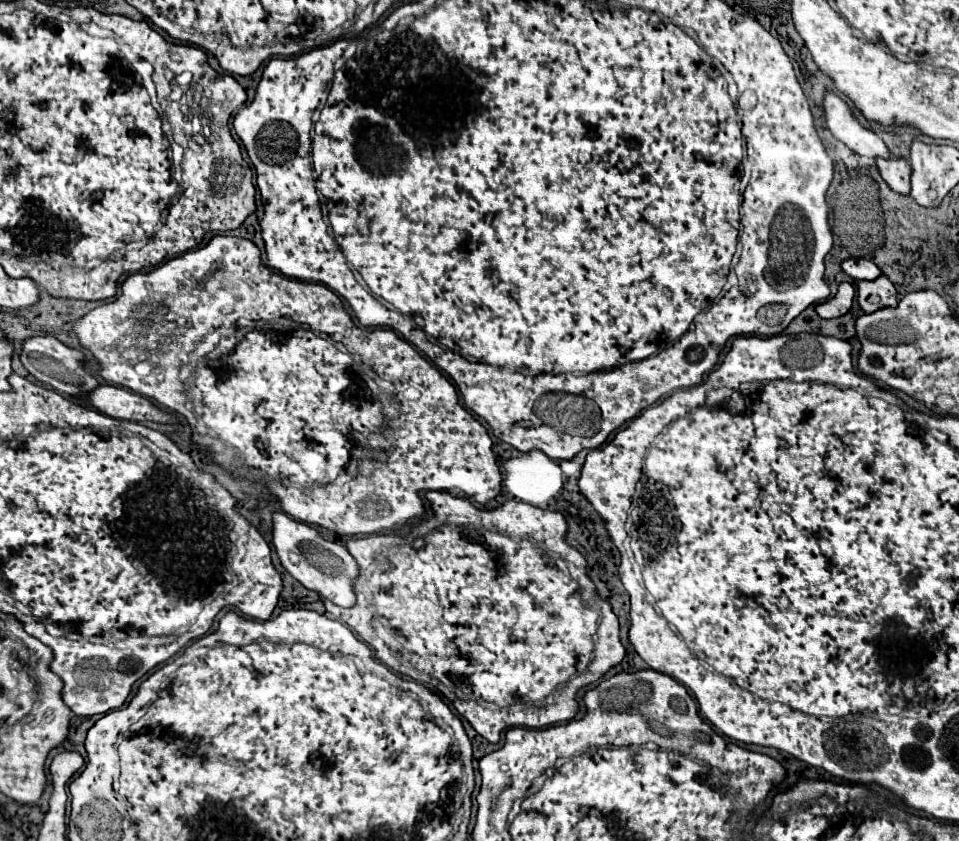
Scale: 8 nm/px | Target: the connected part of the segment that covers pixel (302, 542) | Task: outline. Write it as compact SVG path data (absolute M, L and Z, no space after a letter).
M279 511L273 515L273 545L277 549L281 565L307 589L319 593L321 599L331 599L335 605L355 605L353 579L357 579L359 569L355 559L339 541L329 541L317 531L317 527L301 523L289 517L287 513Z

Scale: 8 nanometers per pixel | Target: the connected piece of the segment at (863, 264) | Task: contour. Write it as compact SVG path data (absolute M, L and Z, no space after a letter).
M847 259L841 263L841 267L849 277L853 277L857 281L863 281L863 279L873 281L879 275L883 275L883 271L871 259Z

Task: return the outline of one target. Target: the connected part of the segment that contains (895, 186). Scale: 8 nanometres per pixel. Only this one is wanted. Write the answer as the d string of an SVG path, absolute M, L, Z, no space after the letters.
M891 157L889 161L877 159L877 167L879 167L879 173L885 179L885 183L891 187L891 191L895 191L899 195L911 193L911 183L909 183L911 165L905 159L895 159L895 157Z

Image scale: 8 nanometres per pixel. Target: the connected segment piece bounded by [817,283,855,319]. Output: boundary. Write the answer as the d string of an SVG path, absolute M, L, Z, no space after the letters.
M841 283L835 297L831 297L831 299L827 299L827 301L817 305L819 317L833 319L833 317L845 315L851 309L851 305L853 305L853 295L855 295L853 285L851 283Z

